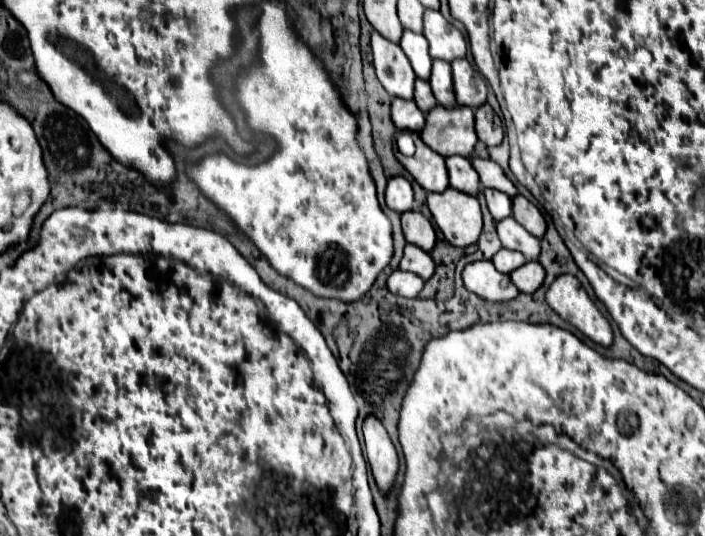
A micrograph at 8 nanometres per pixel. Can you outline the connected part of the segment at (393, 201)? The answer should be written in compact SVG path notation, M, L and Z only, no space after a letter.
M391 177L385 189L385 203L389 209L397 211L399 215L405 211L411 211L415 207L411 183L403 177Z

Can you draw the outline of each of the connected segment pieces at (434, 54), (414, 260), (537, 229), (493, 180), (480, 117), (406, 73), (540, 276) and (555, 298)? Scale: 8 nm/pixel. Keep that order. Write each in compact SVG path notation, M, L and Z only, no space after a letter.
M425 11L423 35L429 41L431 59L441 59L451 63L453 59L465 57L467 43L465 37L449 23L439 11Z
M405 245L405 253L403 253L403 259L399 263L399 269L415 273L423 281L427 281L435 271L435 263L427 251L423 251L415 245Z
M517 195L513 199L513 217L517 219L519 225L523 225L533 237L541 239L545 235L545 229L547 229L547 223L541 215L541 211L529 201L525 199L523 195Z
M473 157L471 163L473 163L475 171L479 173L481 185L483 185L485 189L497 189L497 191L509 195L511 199L517 195L517 187L507 179L507 175L503 173L503 169L501 169L495 161Z
M489 103L481 105L475 111L475 131L477 131L477 137L487 147L495 147L495 145L501 143L501 139L503 139L503 123L501 123L499 115L491 109Z
M377 31L371 33L371 51L373 51L373 67L377 79L385 87L391 97L413 99L413 83L417 75L409 67L409 59L401 51L399 45L387 41Z
M529 261L511 273L511 281L521 293L535 293L543 285L543 279L545 279L545 269L541 269L537 261Z
M565 273L553 281L547 291L549 307L567 323L577 327L585 337L601 347L611 347L613 331L597 305L585 293L581 283Z

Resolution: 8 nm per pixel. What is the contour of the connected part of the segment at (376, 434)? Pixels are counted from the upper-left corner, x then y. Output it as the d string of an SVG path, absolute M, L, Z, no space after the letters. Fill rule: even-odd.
M373 415L363 423L365 435L365 461L371 467L373 479L383 495L389 495L393 489L397 471L399 471L399 457L397 451L385 431L385 427Z

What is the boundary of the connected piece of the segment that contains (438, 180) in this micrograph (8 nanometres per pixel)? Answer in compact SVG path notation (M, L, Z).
M411 133L415 141L415 155L405 157L399 151L395 151L397 161L411 173L411 177L427 191L427 193L439 193L449 187L447 179L447 169L445 169L445 159L431 151L419 137L419 133Z

